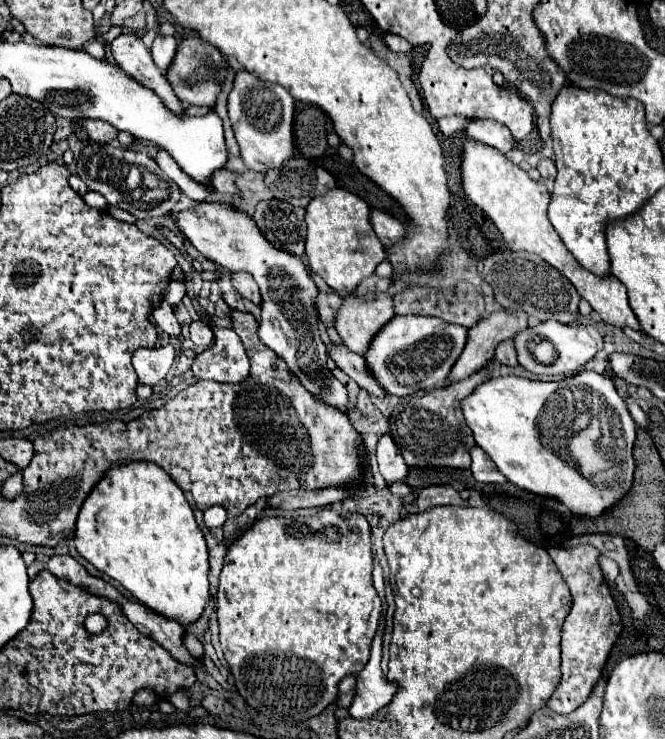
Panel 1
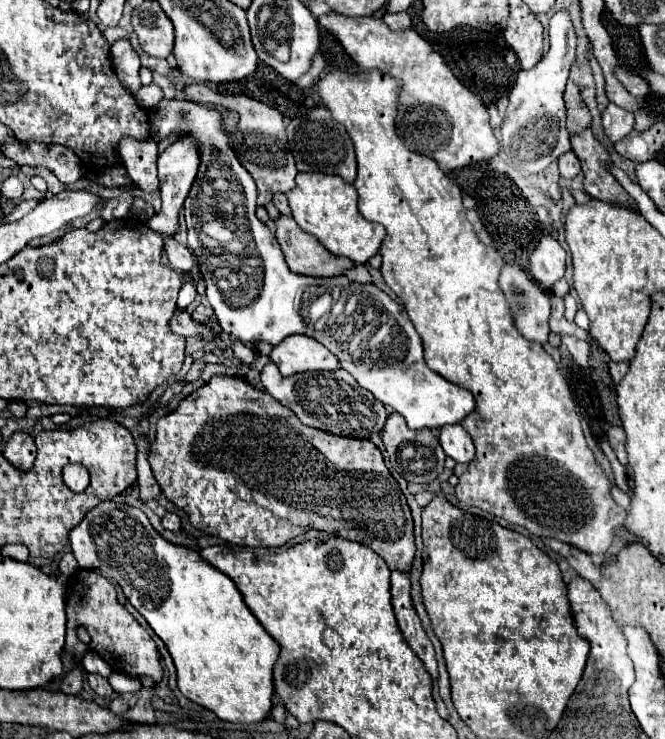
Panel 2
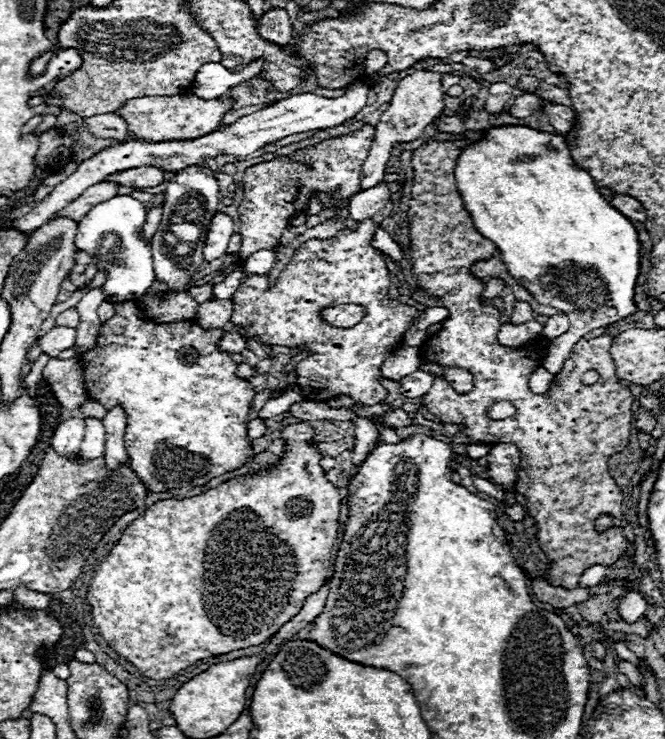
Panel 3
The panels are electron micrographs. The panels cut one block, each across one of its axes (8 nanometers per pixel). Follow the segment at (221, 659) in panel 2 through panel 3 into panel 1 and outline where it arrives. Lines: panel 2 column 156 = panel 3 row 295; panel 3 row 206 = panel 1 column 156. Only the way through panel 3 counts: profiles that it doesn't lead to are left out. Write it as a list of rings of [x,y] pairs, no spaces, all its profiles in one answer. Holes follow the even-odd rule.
[[[132,462],[116,466],[104,474],[86,498],[74,532],[74,544],[96,570],[118,580],[142,606],[166,616],[168,620],[188,626],[196,622],[208,600],[208,548],[202,530],[196,524],[194,512],[176,482],[154,462]]]

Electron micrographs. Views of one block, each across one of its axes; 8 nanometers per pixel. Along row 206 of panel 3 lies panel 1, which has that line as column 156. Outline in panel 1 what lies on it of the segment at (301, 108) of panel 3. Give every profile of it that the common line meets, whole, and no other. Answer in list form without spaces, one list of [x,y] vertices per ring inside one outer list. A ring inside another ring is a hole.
[[[156,34],[154,38],[154,44],[152,44],[152,58],[156,62],[156,66],[166,72],[166,68],[170,66],[172,58],[174,58],[174,52],[176,52],[176,38],[174,36],[162,36],[162,34]]]

